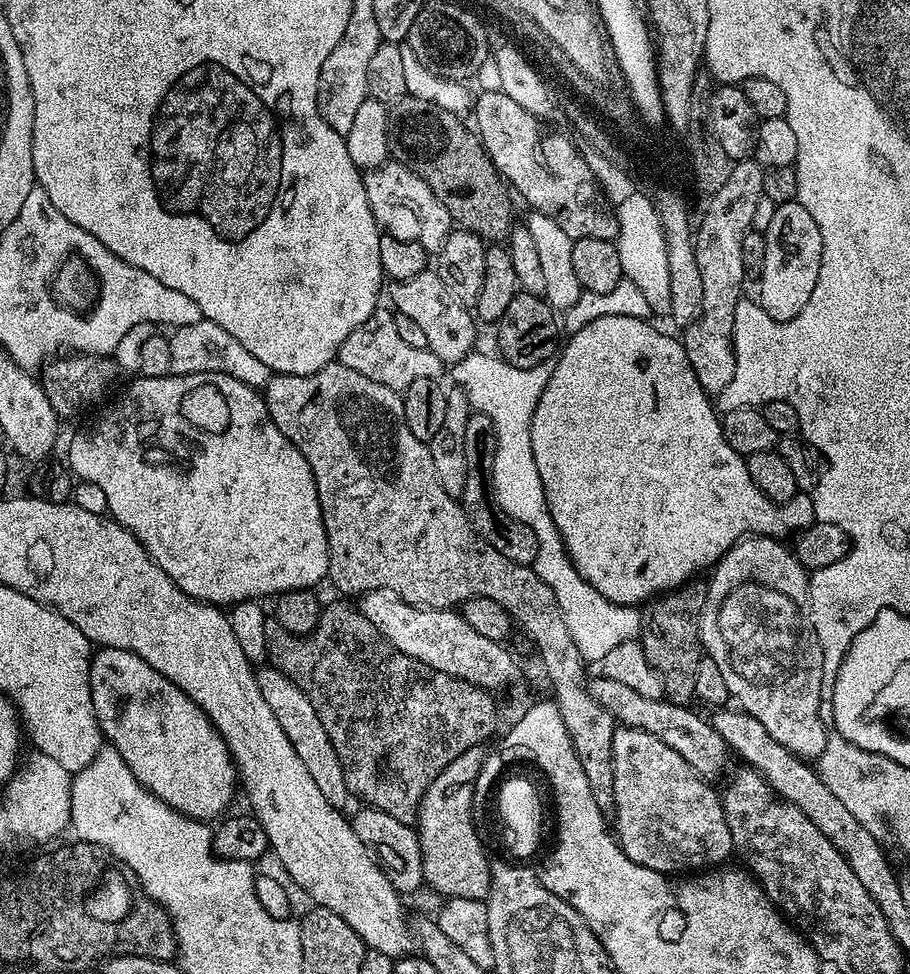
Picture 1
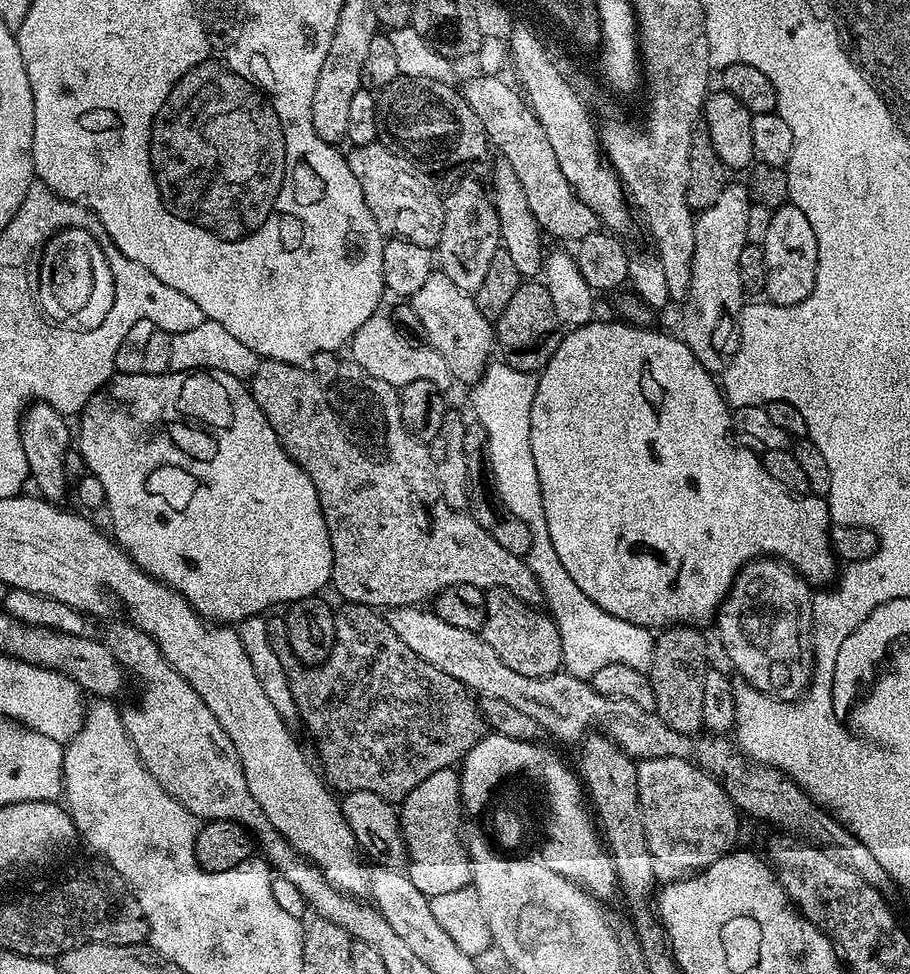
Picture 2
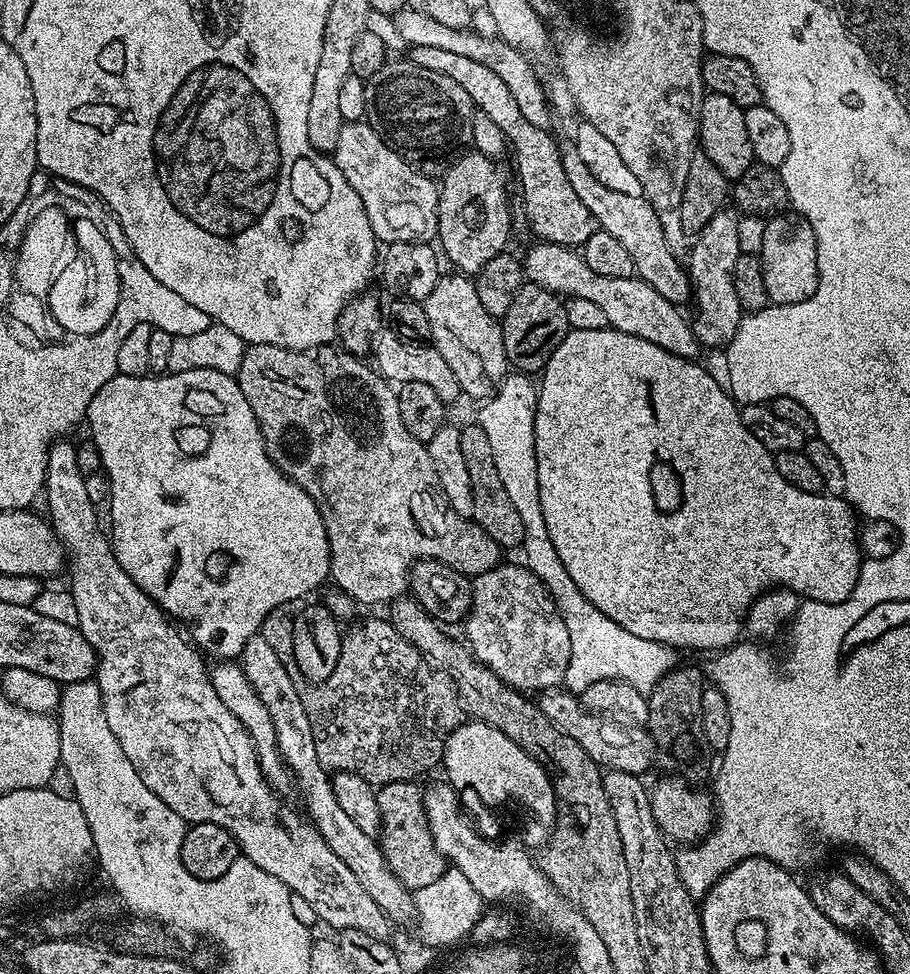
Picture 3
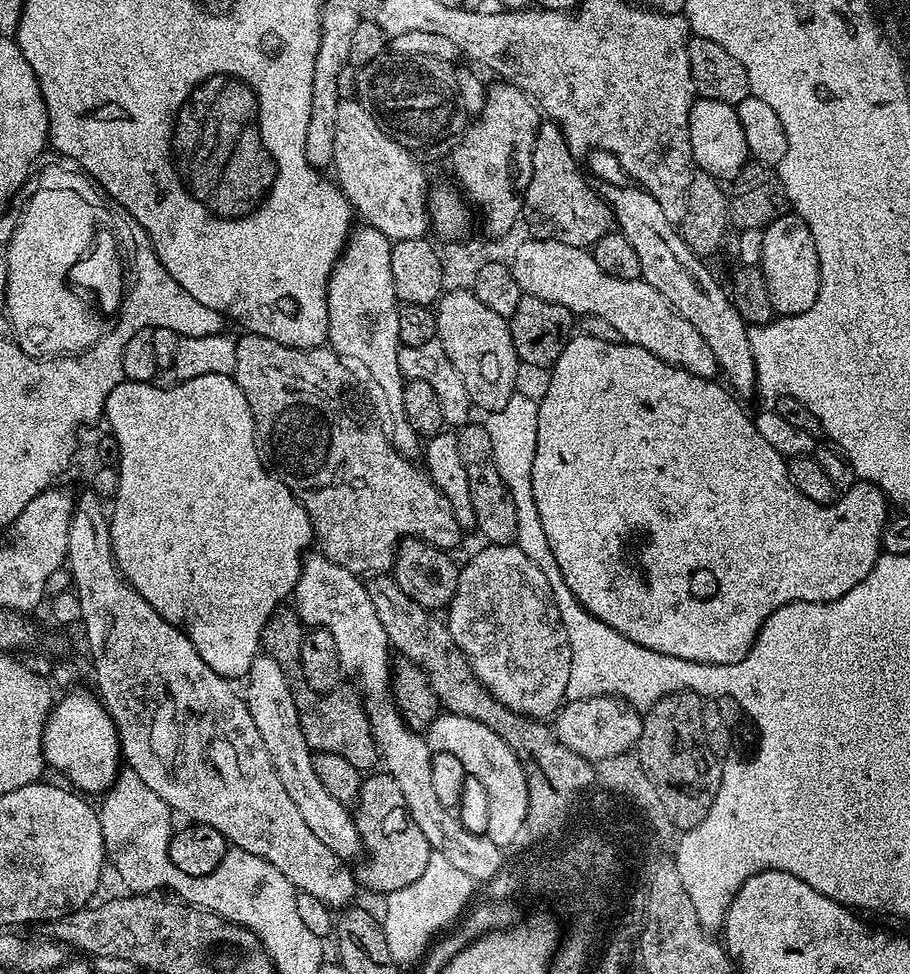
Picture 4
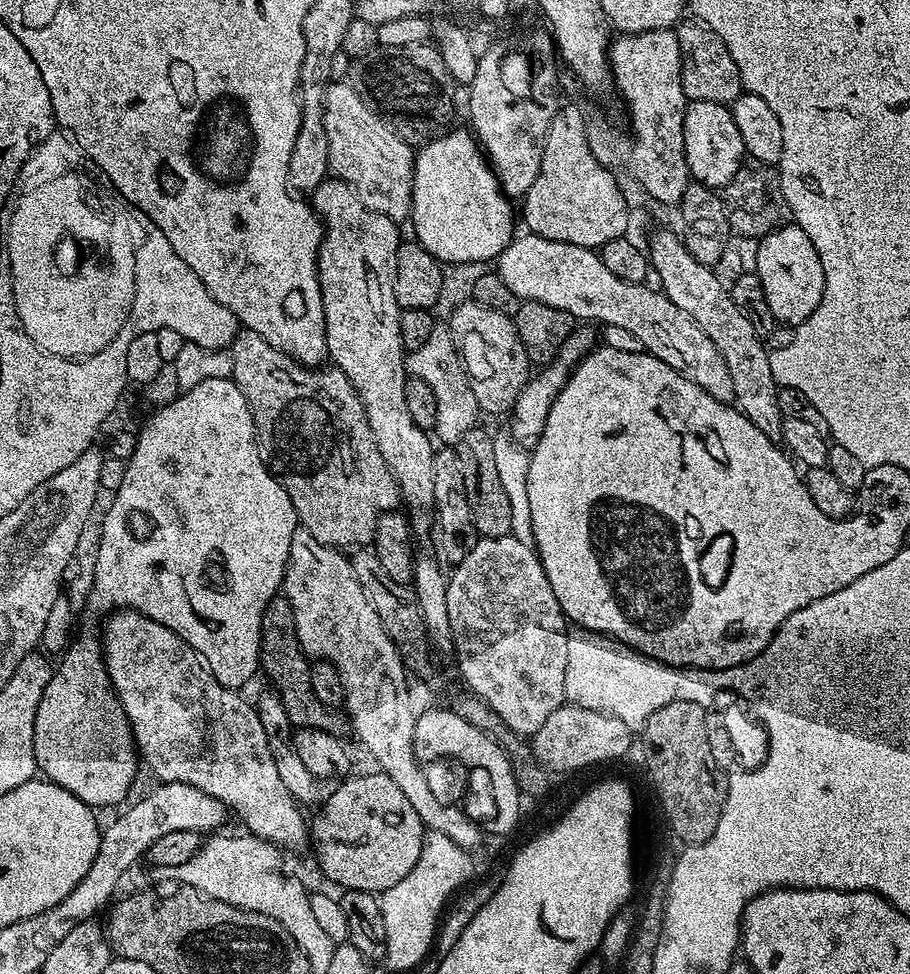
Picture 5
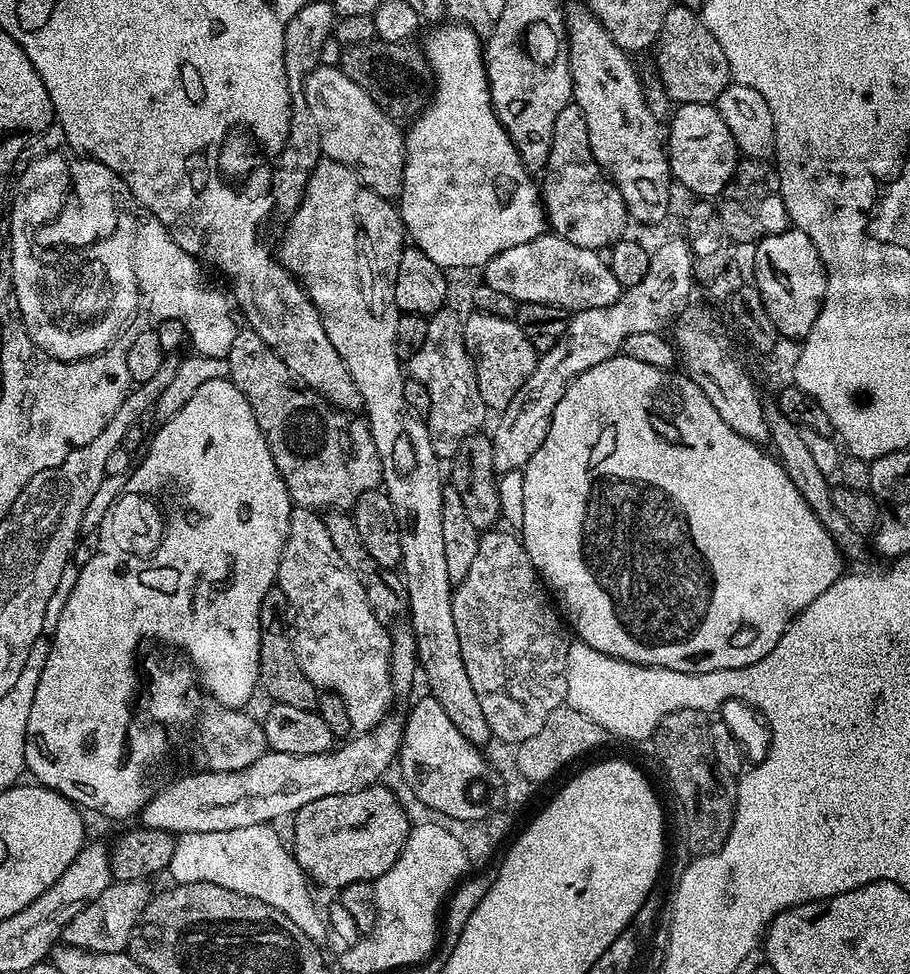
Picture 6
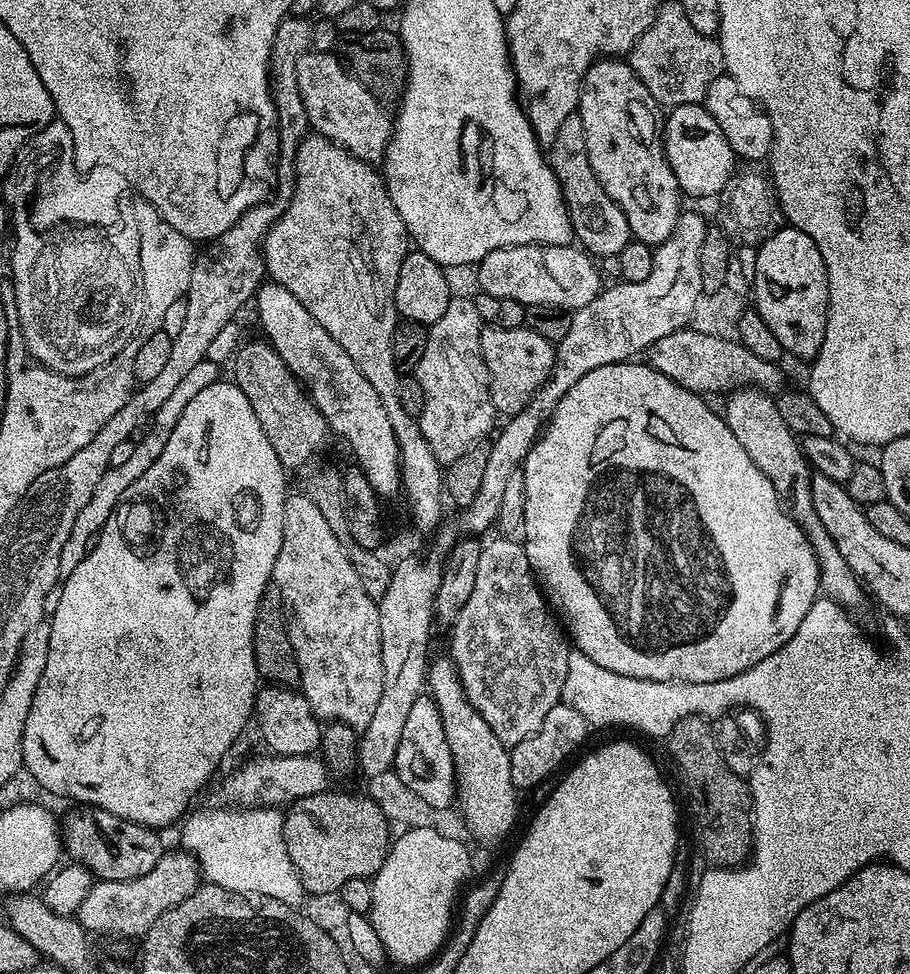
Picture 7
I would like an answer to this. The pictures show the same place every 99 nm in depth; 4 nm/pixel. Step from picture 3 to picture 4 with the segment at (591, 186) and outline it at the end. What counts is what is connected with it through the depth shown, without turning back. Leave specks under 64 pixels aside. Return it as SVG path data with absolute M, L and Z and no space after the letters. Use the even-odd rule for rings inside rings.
M602 184L600 193L611 206L615 227L638 254L642 265L640 279L654 286L654 290L658 290L658 294L662 294L662 298L666 298L666 302L670 302L670 306L674 306L674 310L706 338L706 346L714 350L717 369L722 376L724 372L727 387L737 397L745 398L751 392L755 393L756 371L748 338L749 325L739 316L725 285L720 285L715 274L704 265L707 263L686 246L679 227L662 214L662 206L654 202L652 195L639 186L631 187Z

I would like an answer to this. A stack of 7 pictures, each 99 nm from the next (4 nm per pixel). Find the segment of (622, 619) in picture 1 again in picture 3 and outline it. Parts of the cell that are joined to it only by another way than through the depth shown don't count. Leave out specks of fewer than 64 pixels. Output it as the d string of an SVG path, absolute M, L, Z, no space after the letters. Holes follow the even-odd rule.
M531 375L505 376L495 392L479 405L478 423L486 430L486 438L494 450L498 478L502 478L510 502L514 502L522 517L523 563L544 584L544 589L551 592L562 622L566 622L566 630L570 630L570 666L566 666L563 687L573 694L583 694L590 686L603 684L605 680L621 680L647 694L666 673L677 667L677 649L638 638L638 634L630 634L630 630L606 618L606 614L574 586L574 578L570 578L566 566L562 566L562 558L558 558L558 550L554 550L554 542L550 542L550 530L546 530L546 518L542 518L542 502L538 498L538 458L534 450L537 391L537 381Z

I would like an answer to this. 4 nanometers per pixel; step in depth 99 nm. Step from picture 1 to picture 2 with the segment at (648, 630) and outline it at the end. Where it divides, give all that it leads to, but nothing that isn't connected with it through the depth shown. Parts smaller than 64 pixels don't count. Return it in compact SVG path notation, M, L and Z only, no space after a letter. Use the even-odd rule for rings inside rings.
M669 626L656 636L656 645L652 651L652 662L647 669L648 681L654 690L656 715L670 726L685 734L696 734L704 728L702 722L702 689L708 664L708 644L699 627Z

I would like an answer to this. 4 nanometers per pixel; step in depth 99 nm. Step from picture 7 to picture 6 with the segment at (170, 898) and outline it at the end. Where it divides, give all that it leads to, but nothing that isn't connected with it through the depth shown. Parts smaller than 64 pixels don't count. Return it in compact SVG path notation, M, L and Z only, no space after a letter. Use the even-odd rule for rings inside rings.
M142 880L113 882L94 902L90 902L90 906L86 906L86 910L82 910L64 927L63 943L71 944L73 948L81 948L87 952L102 954L125 951L130 934L148 905L150 899L148 886Z

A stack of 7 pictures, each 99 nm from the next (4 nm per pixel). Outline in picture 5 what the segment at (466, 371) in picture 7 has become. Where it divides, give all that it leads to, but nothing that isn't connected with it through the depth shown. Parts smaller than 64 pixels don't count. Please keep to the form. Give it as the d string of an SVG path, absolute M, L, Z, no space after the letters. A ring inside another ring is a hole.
M440 322L434 330L430 330L430 339L418 346L418 350L407 353L404 357L404 371L408 376L422 378L434 390L434 399L438 401L438 422L434 436L444 446L455 446L466 434L466 430L477 427L482 413L474 398L474 390L470 390L468 373L464 371L464 362L456 353L456 343L452 341L452 331L447 323Z

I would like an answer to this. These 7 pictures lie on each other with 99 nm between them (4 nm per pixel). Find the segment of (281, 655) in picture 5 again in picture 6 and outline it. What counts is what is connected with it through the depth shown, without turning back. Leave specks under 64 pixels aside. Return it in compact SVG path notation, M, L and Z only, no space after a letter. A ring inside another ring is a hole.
M279 586L266 590L266 598L262 598L262 606L258 610L260 623L260 645L258 646L258 662L260 663L259 687L269 696L269 701L286 706L296 706L298 710L315 709L318 704L318 690L302 674L302 666L298 666L296 651L292 648L290 635L290 609L286 594Z

